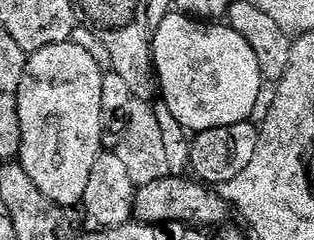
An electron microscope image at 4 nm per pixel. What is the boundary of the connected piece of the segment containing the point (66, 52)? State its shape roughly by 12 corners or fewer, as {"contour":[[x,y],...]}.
{"contour":[[66,41],[30,54],[23,170],[78,206],[104,152],[104,70]]}

